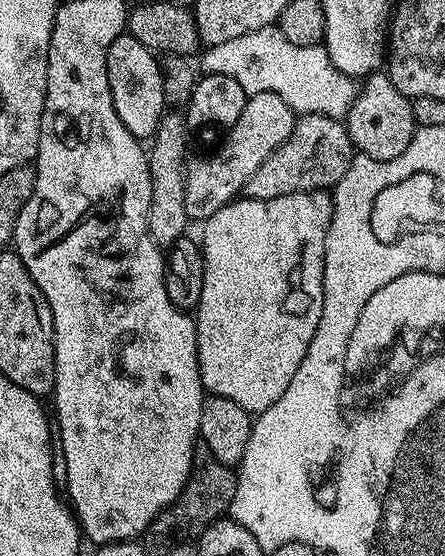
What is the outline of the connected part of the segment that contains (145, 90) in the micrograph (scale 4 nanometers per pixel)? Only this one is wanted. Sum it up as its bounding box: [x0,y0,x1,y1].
[108,33,166,140]

